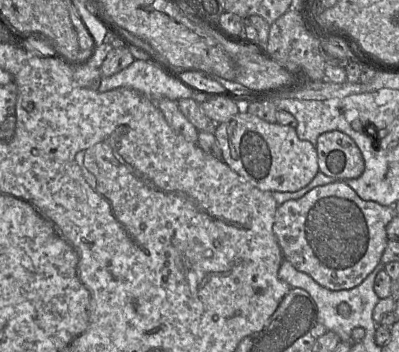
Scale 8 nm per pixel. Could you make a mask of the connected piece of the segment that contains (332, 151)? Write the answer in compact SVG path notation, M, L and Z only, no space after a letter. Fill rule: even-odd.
M330 131L321 134L315 145L319 171L338 181L360 177L365 170L363 155L347 134Z

